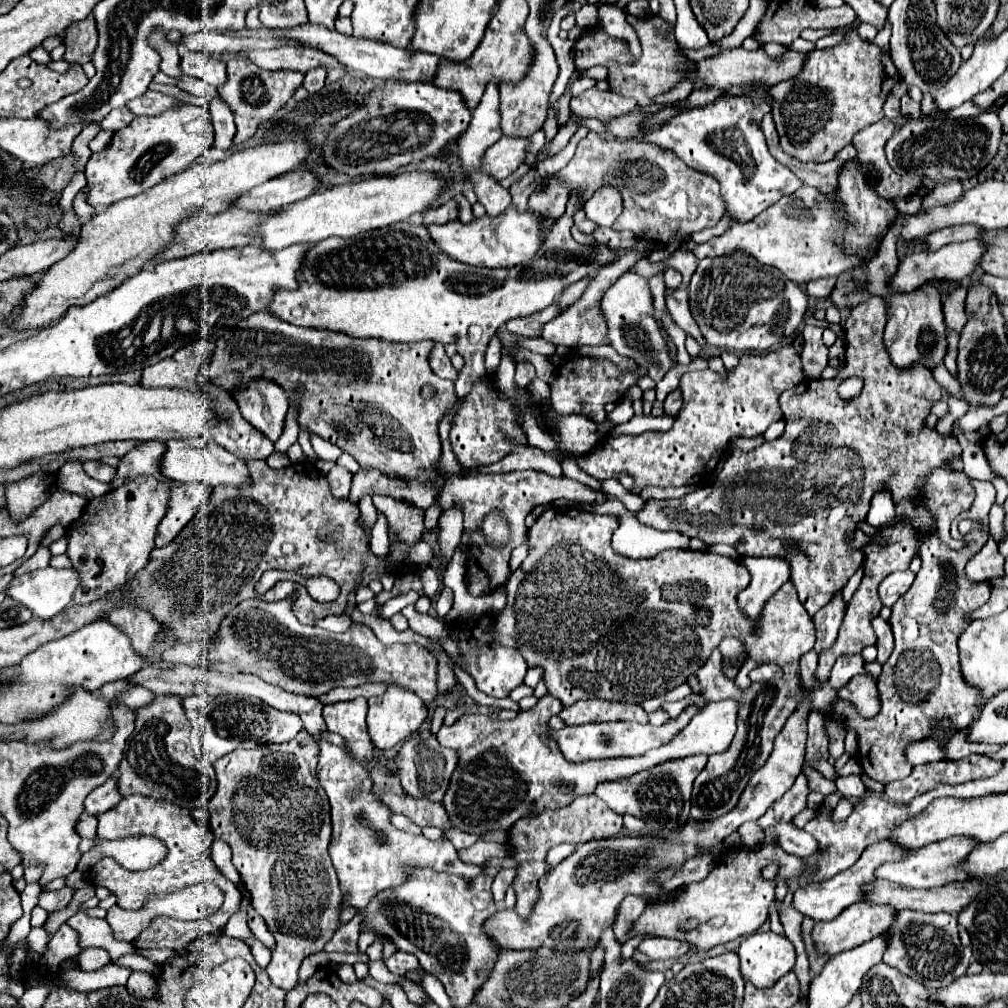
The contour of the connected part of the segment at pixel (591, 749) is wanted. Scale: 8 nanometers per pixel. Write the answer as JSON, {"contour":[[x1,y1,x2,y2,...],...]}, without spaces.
{"contour":[[688,705,678,717,668,719,664,725,654,727,650,723,640,725,640,723,630,723,630,721,616,721,616,723,588,723,588,725,570,725,564,727,560,731,554,731,554,739,560,745,560,751,564,753,564,757,568,761,588,761,588,759,608,759,608,757,616,757,616,755,644,755,650,749,656,749,660,745,666,745,670,739,674,739,674,735,678,735,678,731,682,731,682,727,686,727,686,723,696,715,696,711,700,711,704,707,698,705]]}

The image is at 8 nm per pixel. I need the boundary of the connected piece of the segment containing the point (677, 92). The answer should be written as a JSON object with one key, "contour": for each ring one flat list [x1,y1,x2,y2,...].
{"contour":[[688,79,688,81,684,81,684,83,676,85,674,91,670,91,668,95,656,97,656,103,668,103,668,101,674,101,674,99,684,99,684,97,690,95,690,91,694,89,694,85,696,85,696,79]]}

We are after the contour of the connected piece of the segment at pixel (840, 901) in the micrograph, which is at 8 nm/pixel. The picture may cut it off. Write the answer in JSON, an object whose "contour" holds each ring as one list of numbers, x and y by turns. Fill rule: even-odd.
{"contour":[[886,839,886,841,880,841,876,845,872,845,870,849,866,849,860,859,846,871,834,875,832,879,826,879,826,881,820,881,820,883,810,883,806,887,800,887,794,891,794,907,806,915,806,917,812,917,814,921,832,921,834,917,838,917,840,911,844,911,848,905,856,903,856,901,864,901,866,899,866,885,868,883,874,883,876,877,874,877,874,869,878,869,882,863,888,863,888,861,894,861,894,859,904,859,906,855,910,853,910,849,906,847,898,847,898,843,894,843,894,839]]}

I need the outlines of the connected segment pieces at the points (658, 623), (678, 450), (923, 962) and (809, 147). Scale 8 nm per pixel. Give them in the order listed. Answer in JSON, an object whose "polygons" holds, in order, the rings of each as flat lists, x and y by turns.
{"polygons":[[[568,509,568,513,552,511,552,523,534,523,528,529,528,557,506,581,508,603,490,627,496,643,520,651,528,665,544,667,548,693,558,697,564,707,580,699,620,699,640,705,646,699,662,697,670,689,688,683,720,645,720,639,728,635,744,639,754,661,774,661,782,667,798,663,804,653,813,649,814,623,790,580,764,606,758,633,754,633,752,621,736,605,736,595,750,583,750,573,740,561,690,549,668,549,652,559,626,559,610,547,616,525,616,517,584,513,580,509]],[[792,343,768,353,744,353,740,363,726,371,726,377,718,375,712,369,704,371,688,371,680,379,680,389,684,395,684,405,676,417,676,425,670,431,656,435,656,431,642,433,642,435,622,435,616,439,606,439,598,445,592,453,578,459,578,465,590,473,594,479,617,479,620,474,627,474,636,481,634,491,640,491,646,485,660,485,660,487,682,487,682,485,700,485,712,471,716,469,718,461,722,459,728,443,736,437,756,437,762,435,772,421,782,418,782,411,778,405,780,394,795,387,803,381,800,355,796,353]],[[900,911,894,925,890,927,890,945,884,953,884,963,896,967,900,973,922,983,928,989,946,987,954,979,962,977,970,965,972,949,962,947,956,917,950,913,920,913,920,911]],[[856,27,850,29,840,45,808,53,800,75,770,87,780,147,798,161,830,161,858,131,884,117,882,105,890,89,900,81,902,77,898,77,890,55,878,45,862,41]]]}

